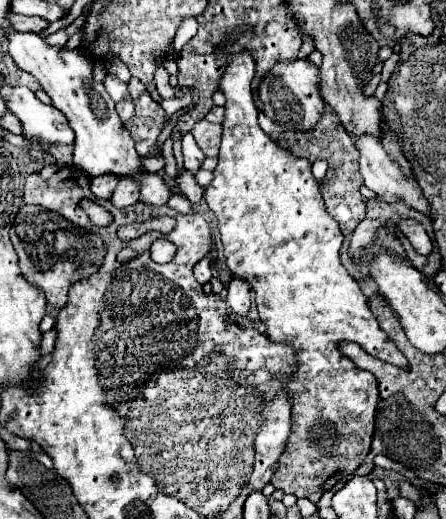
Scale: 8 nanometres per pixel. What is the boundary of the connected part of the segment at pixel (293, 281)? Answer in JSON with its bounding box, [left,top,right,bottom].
[205,28,407,502]

